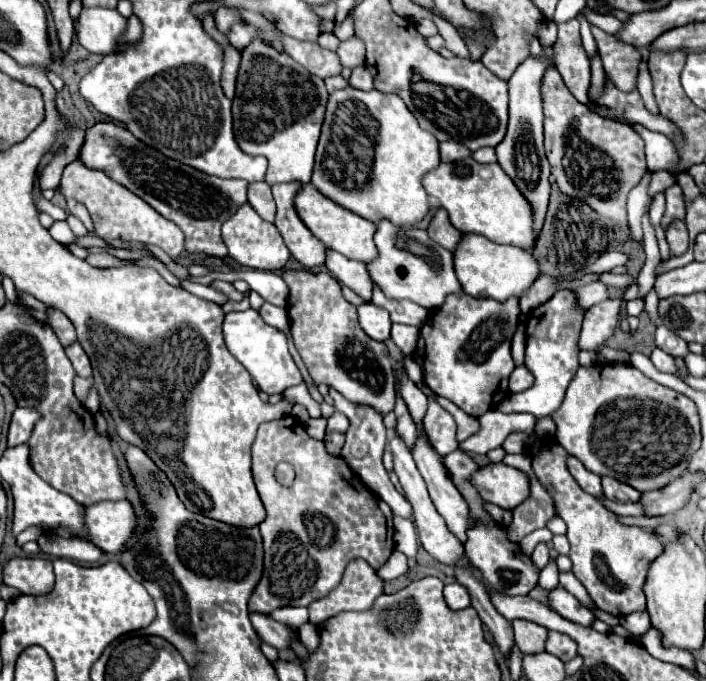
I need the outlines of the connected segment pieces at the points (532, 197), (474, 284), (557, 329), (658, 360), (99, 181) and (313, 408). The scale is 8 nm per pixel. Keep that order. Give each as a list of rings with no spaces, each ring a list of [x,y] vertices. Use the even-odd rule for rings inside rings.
[[[544,48],[542,58],[526,58],[514,76],[508,80],[508,90],[510,90],[510,122],[508,122],[508,132],[506,138],[496,146],[496,156],[498,164],[502,170],[512,178],[512,182],[518,186],[518,190],[528,198],[532,204],[532,218],[534,218],[534,230],[536,238],[542,230],[546,208],[548,208],[548,196],[550,196],[550,166],[544,154],[544,144],[542,144],[542,98],[540,98],[540,84],[542,84],[542,74],[544,70],[552,64],[554,50]]]
[[[464,234],[454,254],[454,270],[462,288],[470,296],[490,296],[494,300],[506,300],[510,296],[522,296],[540,274],[538,262],[530,252],[516,246],[496,244],[478,234]]]
[[[560,290],[546,304],[542,304],[530,312],[528,326],[526,326],[526,336],[528,336],[528,340],[526,340],[526,366],[534,374],[536,382],[532,388],[524,390],[524,392],[508,394],[498,404],[500,412],[504,412],[504,414],[528,412],[528,414],[534,414],[536,418],[542,418],[542,416],[550,416],[552,412],[556,412],[560,408],[566,388],[580,366],[578,364],[580,350],[576,346],[576,338],[580,334],[582,318],[584,318],[584,314],[580,312],[580,306],[570,290]]]
[[[656,348],[656,350],[652,352],[650,360],[654,362],[654,366],[656,366],[660,372],[676,374],[676,372],[674,372],[674,358],[672,358],[672,356],[668,356],[666,352],[662,352],[662,350],[658,350],[658,348]]]
[[[76,160],[66,166],[58,190],[66,198],[76,198],[78,202],[82,202],[88,208],[90,218],[96,228],[96,236],[100,236],[100,238],[108,238],[108,240],[118,238],[118,240],[126,240],[126,242],[154,244],[154,246],[160,246],[172,260],[176,260],[184,252],[182,230],[174,222],[162,218],[156,210],[152,210],[142,198],[132,194],[128,188],[124,188],[118,182],[114,182],[112,178],[108,178],[102,170],[92,170],[92,168],[84,166],[80,160]]]
[[[298,384],[298,386],[288,388],[288,390],[284,392],[284,398],[286,398],[286,400],[294,400],[294,404],[302,404],[302,406],[310,412],[312,418],[320,418],[320,416],[322,416],[320,404],[308,394],[306,384]]]

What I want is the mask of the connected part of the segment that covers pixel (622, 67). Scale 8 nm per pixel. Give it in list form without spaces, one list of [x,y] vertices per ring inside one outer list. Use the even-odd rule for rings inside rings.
[[[590,24],[592,36],[598,46],[598,54],[604,62],[606,74],[612,78],[612,82],[622,90],[630,92],[636,88],[636,74],[638,74],[638,62],[640,62],[640,52],[620,38],[600,30],[598,26]]]

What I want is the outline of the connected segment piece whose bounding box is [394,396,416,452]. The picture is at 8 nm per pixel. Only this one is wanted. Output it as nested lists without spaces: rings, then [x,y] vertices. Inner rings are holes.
[[[398,396],[396,400],[396,408],[394,408],[394,414],[398,418],[398,426],[396,426],[396,434],[406,442],[408,450],[412,452],[412,446],[416,444],[416,426],[408,414],[408,408],[404,404],[404,400]]]

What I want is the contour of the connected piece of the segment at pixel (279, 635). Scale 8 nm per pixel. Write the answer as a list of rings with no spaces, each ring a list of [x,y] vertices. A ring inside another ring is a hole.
[[[284,416],[282,420],[264,422],[258,428],[258,436],[252,444],[252,474],[256,482],[256,490],[262,498],[266,508],[266,520],[260,524],[260,534],[264,542],[264,574],[252,592],[248,602],[250,622],[260,636],[260,640],[272,644],[274,648],[290,646],[292,632],[288,626],[282,626],[268,614],[282,606],[308,606],[314,600],[324,598],[332,588],[338,586],[346,564],[354,558],[366,560],[374,570],[378,570],[394,552],[394,524],[392,524],[392,510],[384,504],[374,492],[370,492],[364,482],[350,470],[344,458],[330,456],[324,448],[324,442],[312,440],[302,424],[298,424],[292,416]],[[278,462],[290,462],[296,470],[296,482],[286,488],[280,486],[274,478],[274,468]]]

